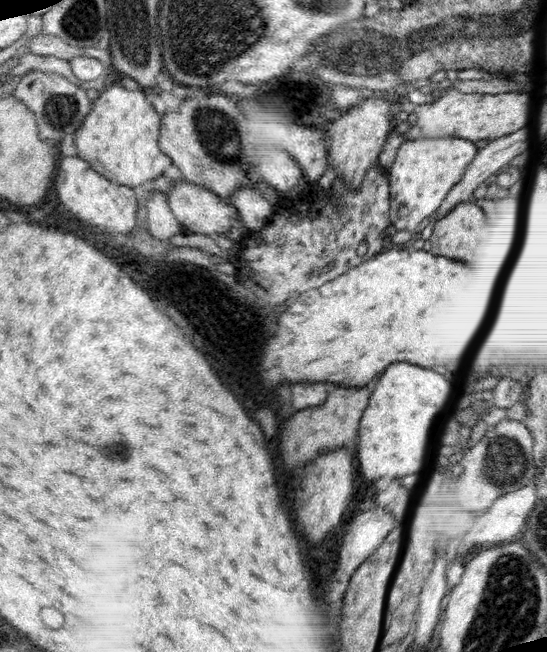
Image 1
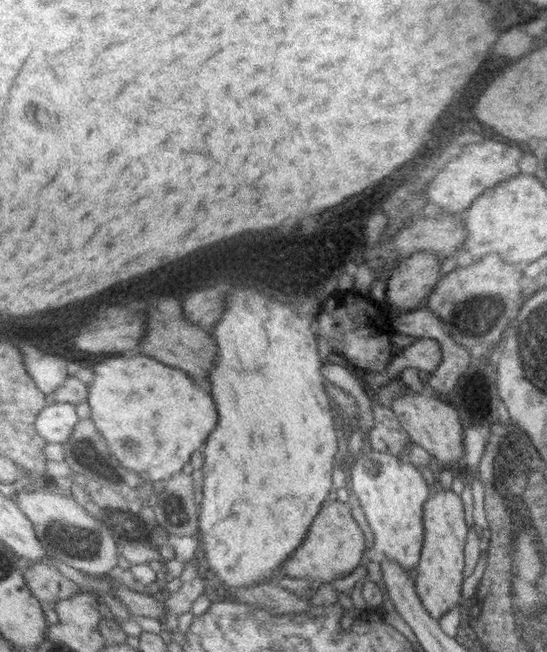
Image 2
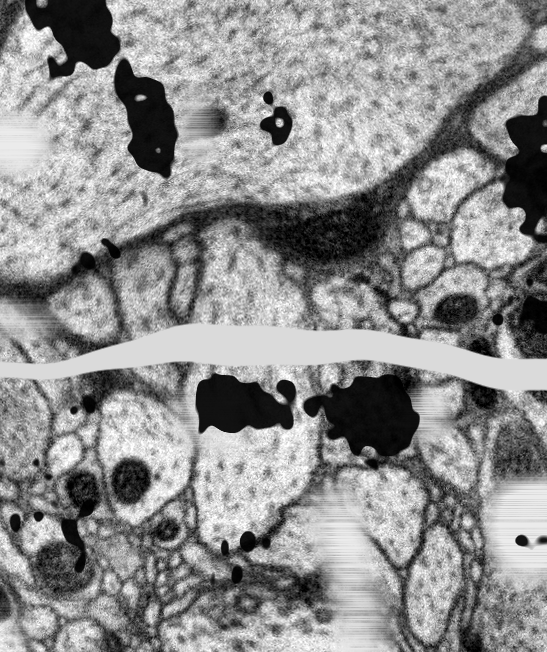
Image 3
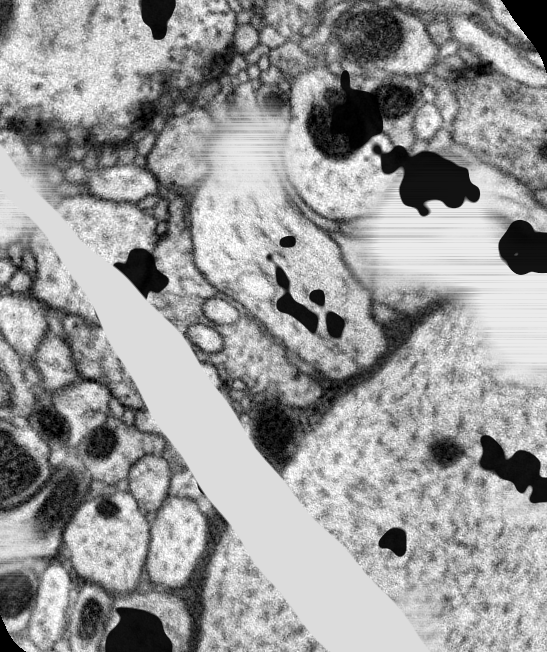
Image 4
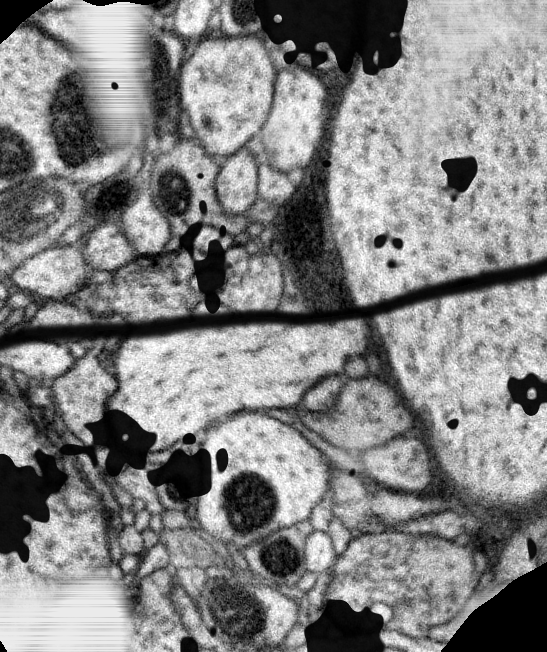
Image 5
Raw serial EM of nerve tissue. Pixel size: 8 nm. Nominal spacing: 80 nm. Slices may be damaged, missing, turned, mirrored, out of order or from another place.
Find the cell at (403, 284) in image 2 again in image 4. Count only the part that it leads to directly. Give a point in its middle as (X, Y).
(149, 478)

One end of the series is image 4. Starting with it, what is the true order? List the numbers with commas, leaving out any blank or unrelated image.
4, 5, 3, 1, 2

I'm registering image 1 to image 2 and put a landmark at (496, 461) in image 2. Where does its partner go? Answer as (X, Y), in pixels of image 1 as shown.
(371, 70)

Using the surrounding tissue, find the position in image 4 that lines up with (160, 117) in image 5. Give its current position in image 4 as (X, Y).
(63, 493)

